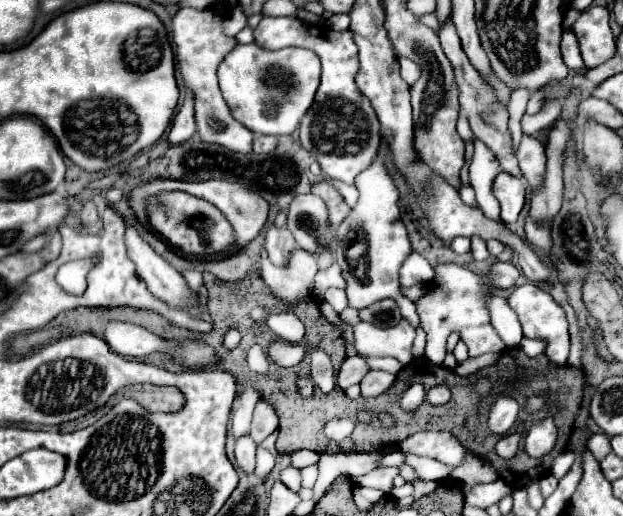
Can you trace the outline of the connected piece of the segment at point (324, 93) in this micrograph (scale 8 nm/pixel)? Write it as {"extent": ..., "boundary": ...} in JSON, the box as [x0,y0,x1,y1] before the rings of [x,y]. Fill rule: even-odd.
{"extent":[254,16,380,184],"boundary":[[[264,16],[254,30],[256,44],[266,50],[300,46],[314,50],[322,60],[322,84],[314,104],[300,122],[300,142],[318,160],[322,172],[346,184],[354,184],[354,176],[374,160],[380,144],[380,122],[370,100],[358,90],[354,78],[358,72],[358,48],[350,30],[310,32],[310,26],[292,16]]]}

